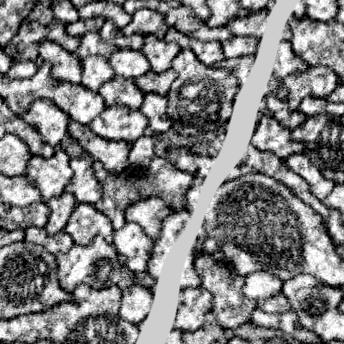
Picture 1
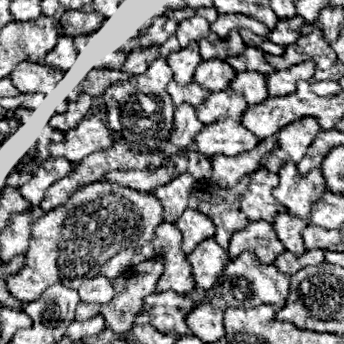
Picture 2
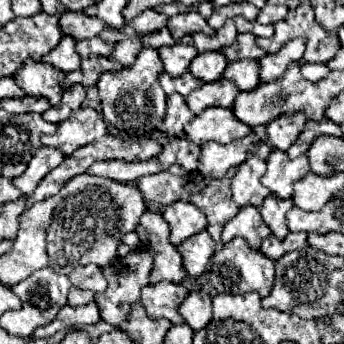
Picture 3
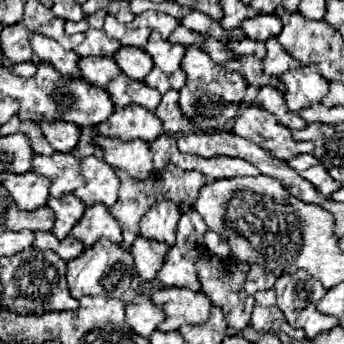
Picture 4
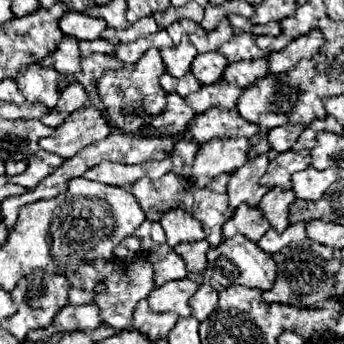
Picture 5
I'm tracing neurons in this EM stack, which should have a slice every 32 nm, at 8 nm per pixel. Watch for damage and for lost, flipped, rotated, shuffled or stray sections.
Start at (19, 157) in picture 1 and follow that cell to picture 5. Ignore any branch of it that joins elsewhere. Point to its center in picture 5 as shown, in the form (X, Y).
(332, 152)

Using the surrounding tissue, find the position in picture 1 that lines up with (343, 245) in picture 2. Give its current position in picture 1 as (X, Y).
(7, 223)

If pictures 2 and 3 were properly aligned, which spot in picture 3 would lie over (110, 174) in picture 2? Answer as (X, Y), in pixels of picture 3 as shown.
(97, 165)

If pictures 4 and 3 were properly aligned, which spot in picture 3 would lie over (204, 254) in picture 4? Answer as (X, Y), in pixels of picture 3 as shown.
(139, 252)

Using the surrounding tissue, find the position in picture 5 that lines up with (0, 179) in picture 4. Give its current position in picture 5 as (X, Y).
(341, 174)

